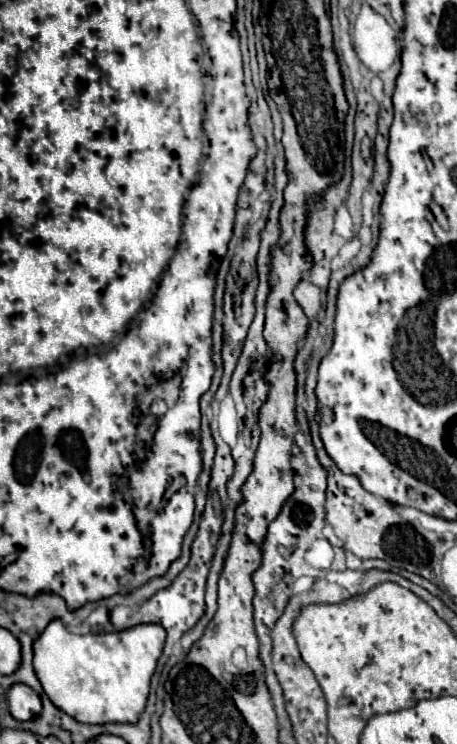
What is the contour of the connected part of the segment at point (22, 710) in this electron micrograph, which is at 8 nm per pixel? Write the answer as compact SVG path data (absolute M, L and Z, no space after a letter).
M12 685L8 691L8 705L16 721L32 721L42 711L40 697L28 685Z

